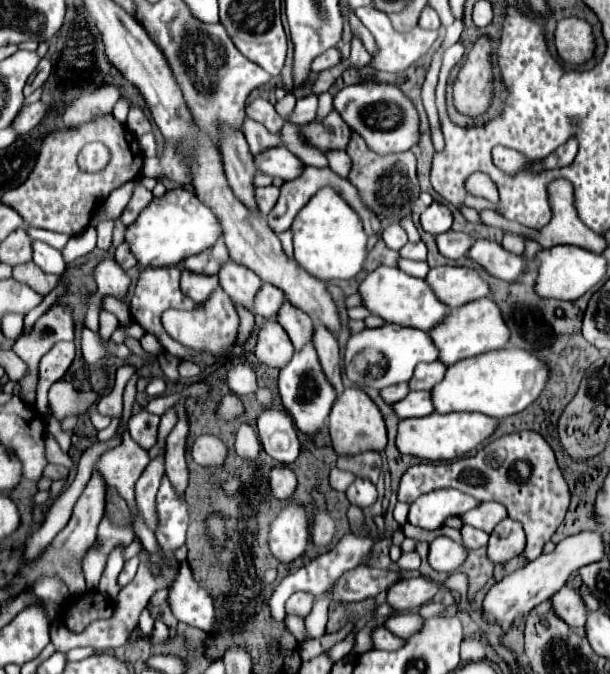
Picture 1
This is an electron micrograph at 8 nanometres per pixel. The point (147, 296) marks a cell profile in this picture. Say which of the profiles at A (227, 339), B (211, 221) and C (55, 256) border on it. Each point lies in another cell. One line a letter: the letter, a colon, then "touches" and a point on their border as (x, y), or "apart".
A: touches (170, 336)
B: touches (160, 266)
C: apart

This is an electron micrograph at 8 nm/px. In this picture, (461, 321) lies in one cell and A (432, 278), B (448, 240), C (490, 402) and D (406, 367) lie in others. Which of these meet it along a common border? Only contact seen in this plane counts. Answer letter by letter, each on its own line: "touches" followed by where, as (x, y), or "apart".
A: touches (469, 302)
B: apart
C: touches (478, 355)
D: touches (434, 344)

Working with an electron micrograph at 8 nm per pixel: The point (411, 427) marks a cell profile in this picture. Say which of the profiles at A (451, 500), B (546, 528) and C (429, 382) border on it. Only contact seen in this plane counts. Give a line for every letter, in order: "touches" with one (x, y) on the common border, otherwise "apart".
A: apart
B: touches (445, 461)
C: apart

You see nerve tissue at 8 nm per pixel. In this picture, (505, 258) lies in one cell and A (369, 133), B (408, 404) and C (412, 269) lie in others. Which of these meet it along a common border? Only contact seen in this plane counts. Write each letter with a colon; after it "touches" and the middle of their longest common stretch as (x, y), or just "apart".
A: apart
B: apart
C: apart

